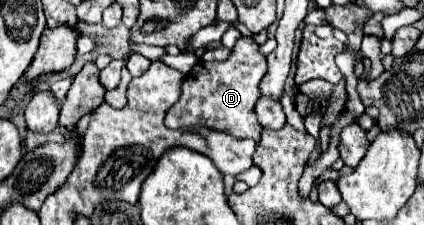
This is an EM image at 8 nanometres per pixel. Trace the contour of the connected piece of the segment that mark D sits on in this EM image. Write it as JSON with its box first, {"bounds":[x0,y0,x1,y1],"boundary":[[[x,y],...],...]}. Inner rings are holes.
{"bounds":[166,37,266,139],"boundary":[[[240,37],[226,61],[198,61],[186,75],[182,95],[174,107],[166,113],[166,127],[188,129],[196,123],[210,129],[230,133],[238,139],[260,139],[262,125],[256,121],[254,105],[260,97],[260,81],[266,75],[266,55],[258,51],[258,43],[250,37]]]}

